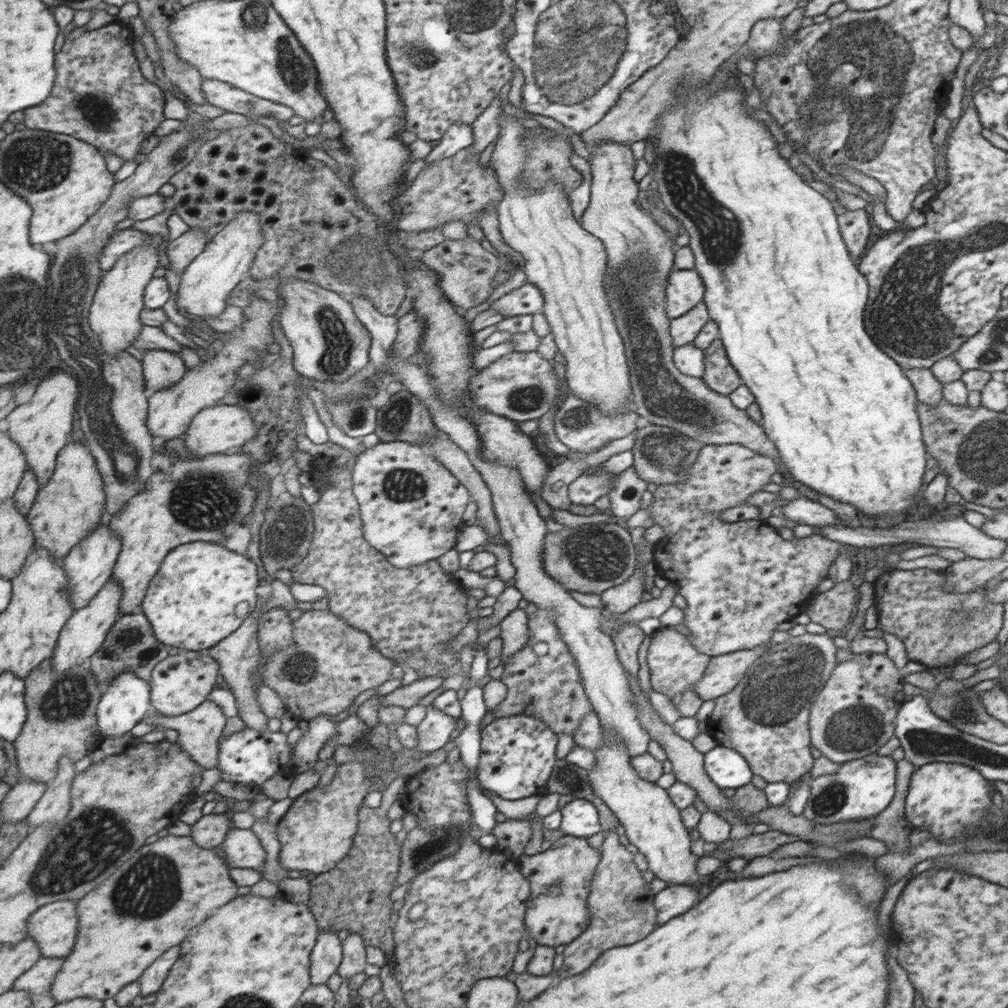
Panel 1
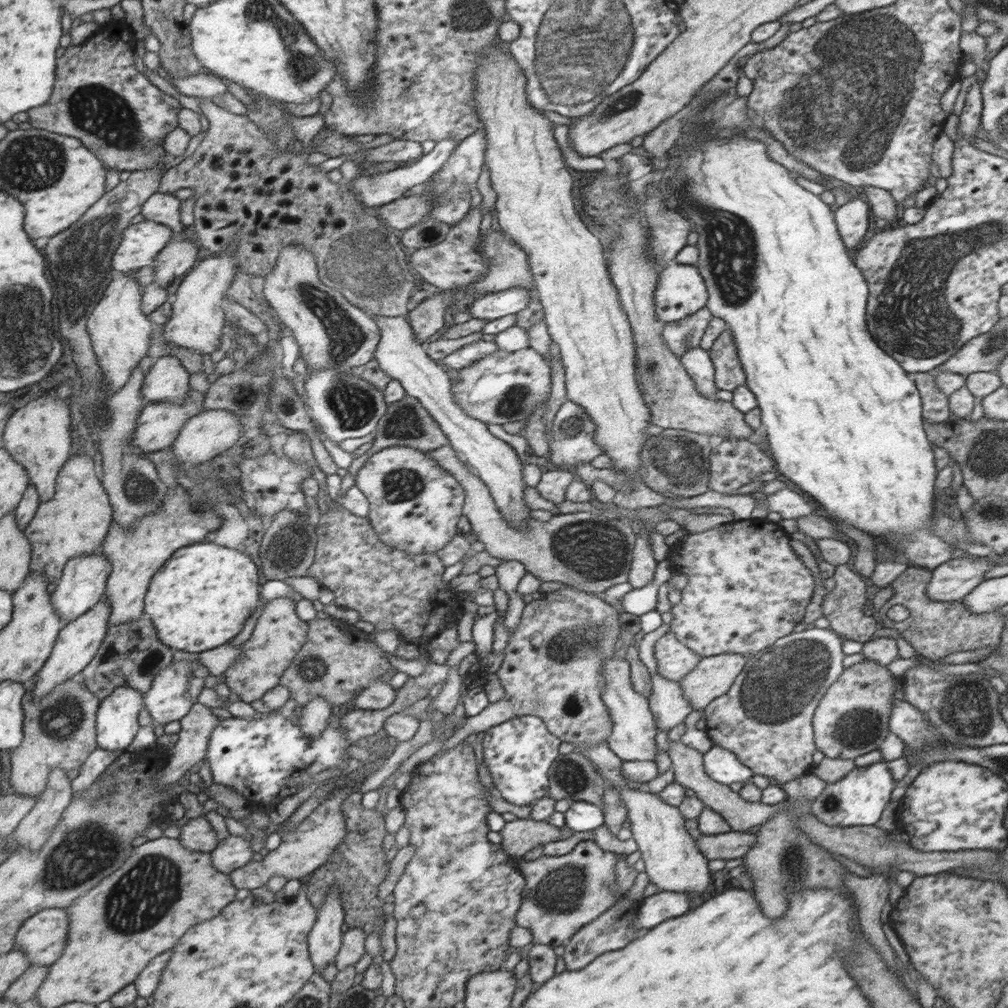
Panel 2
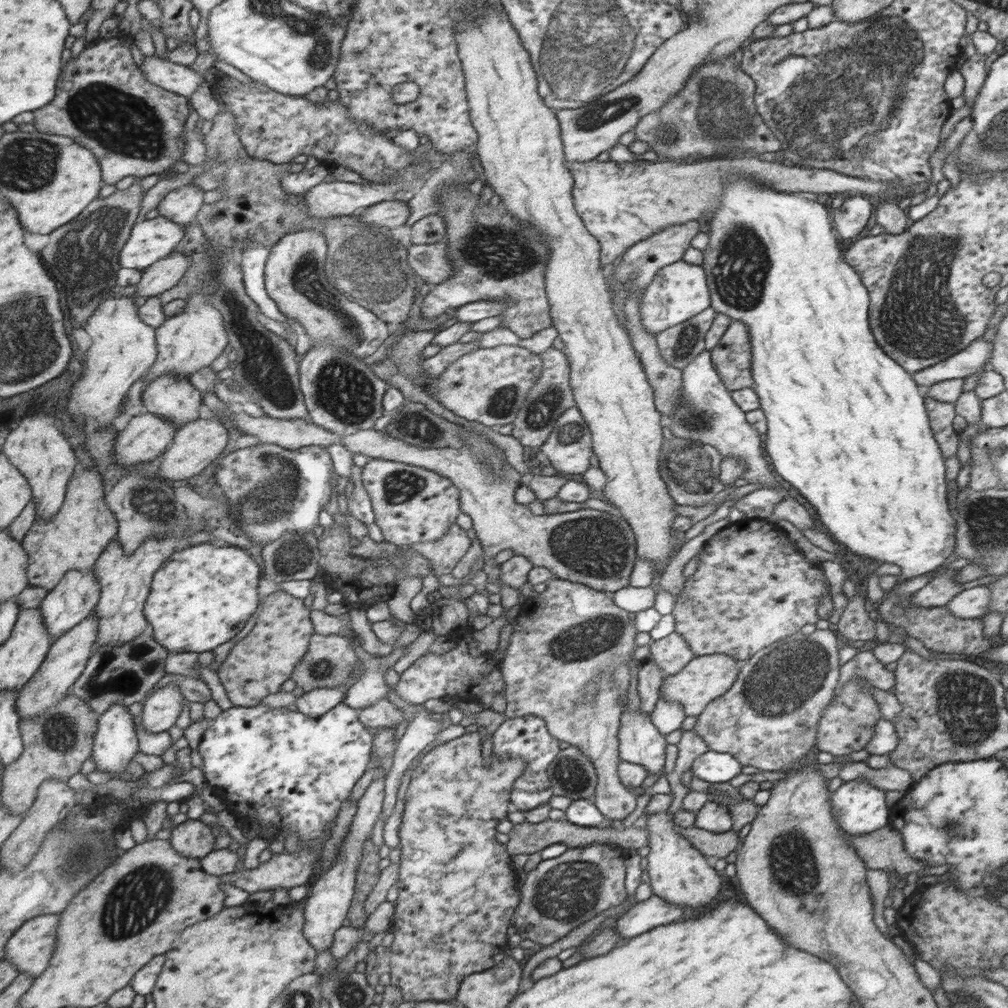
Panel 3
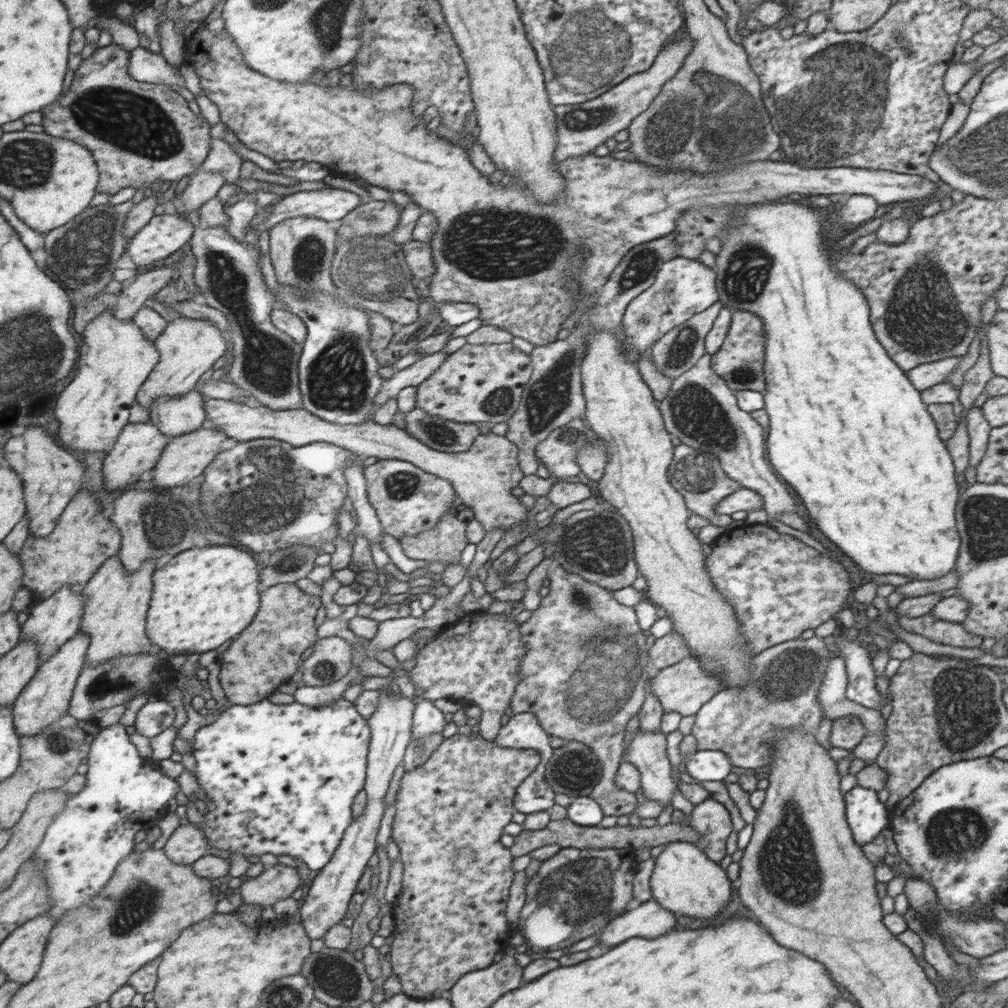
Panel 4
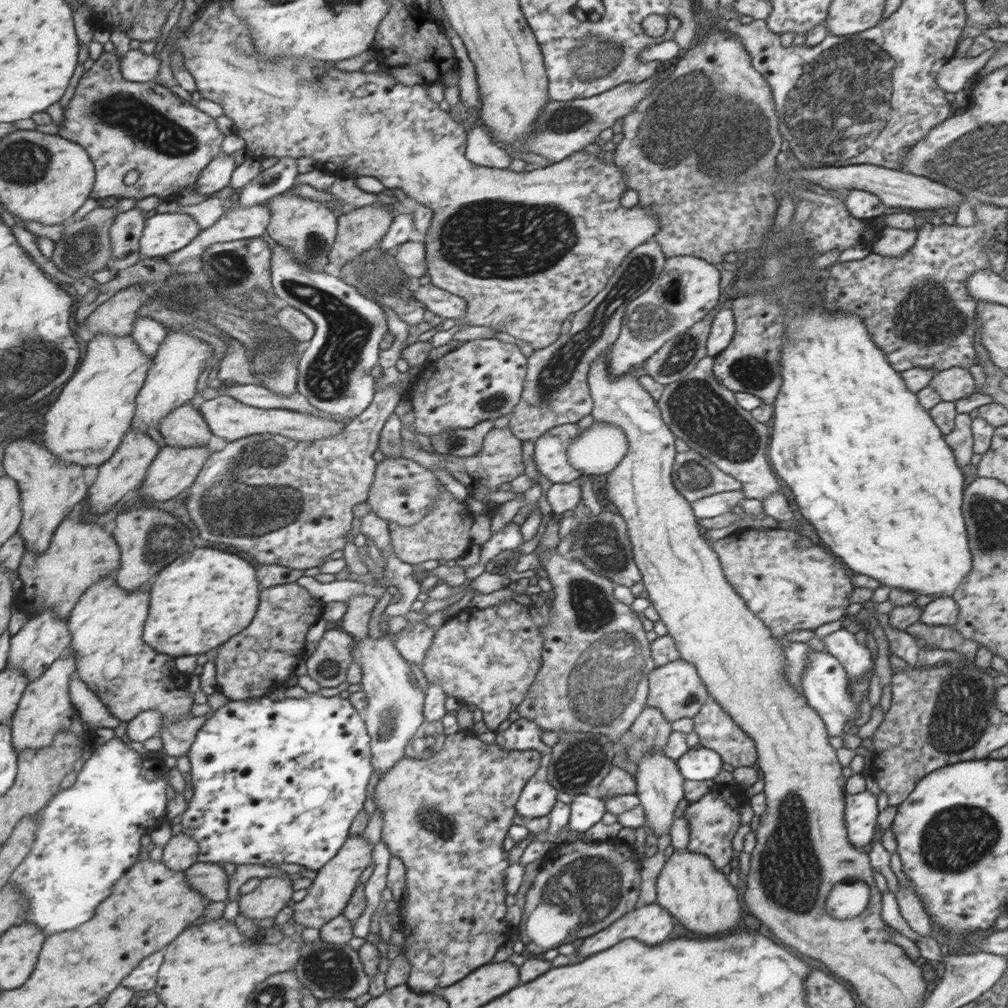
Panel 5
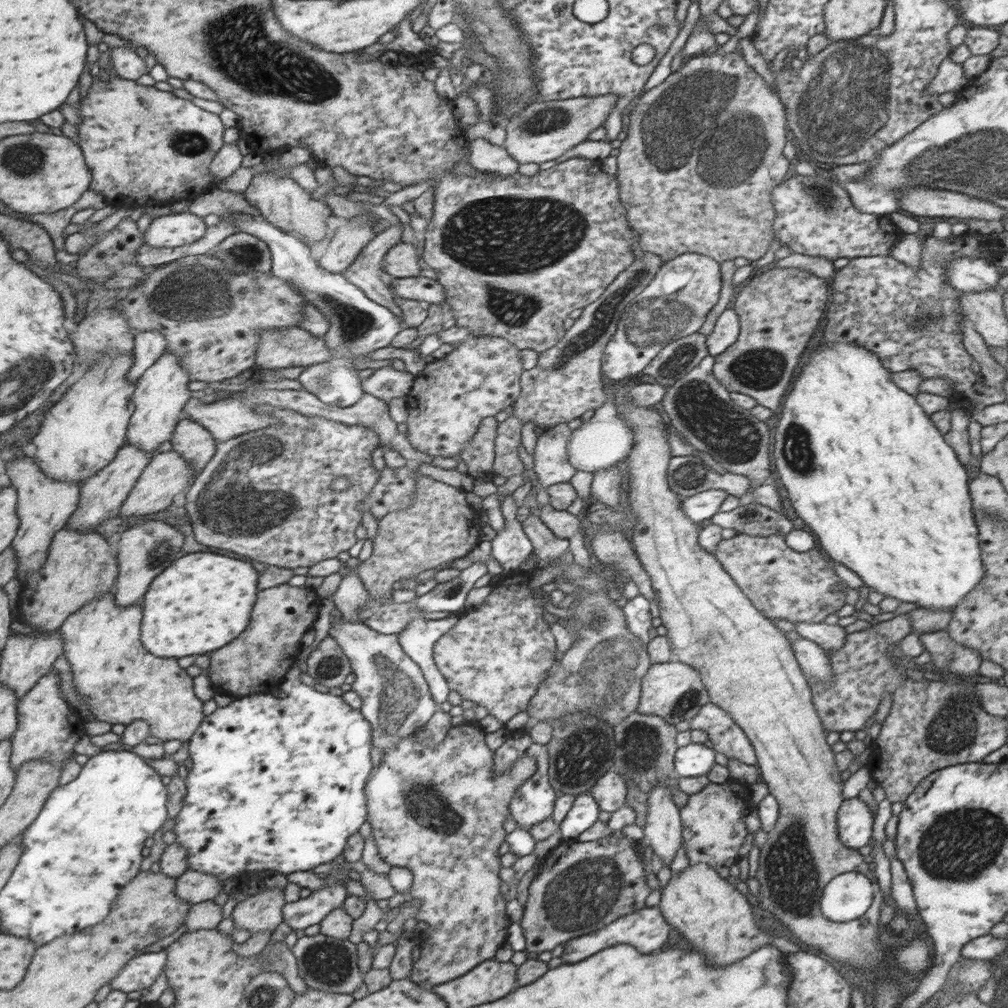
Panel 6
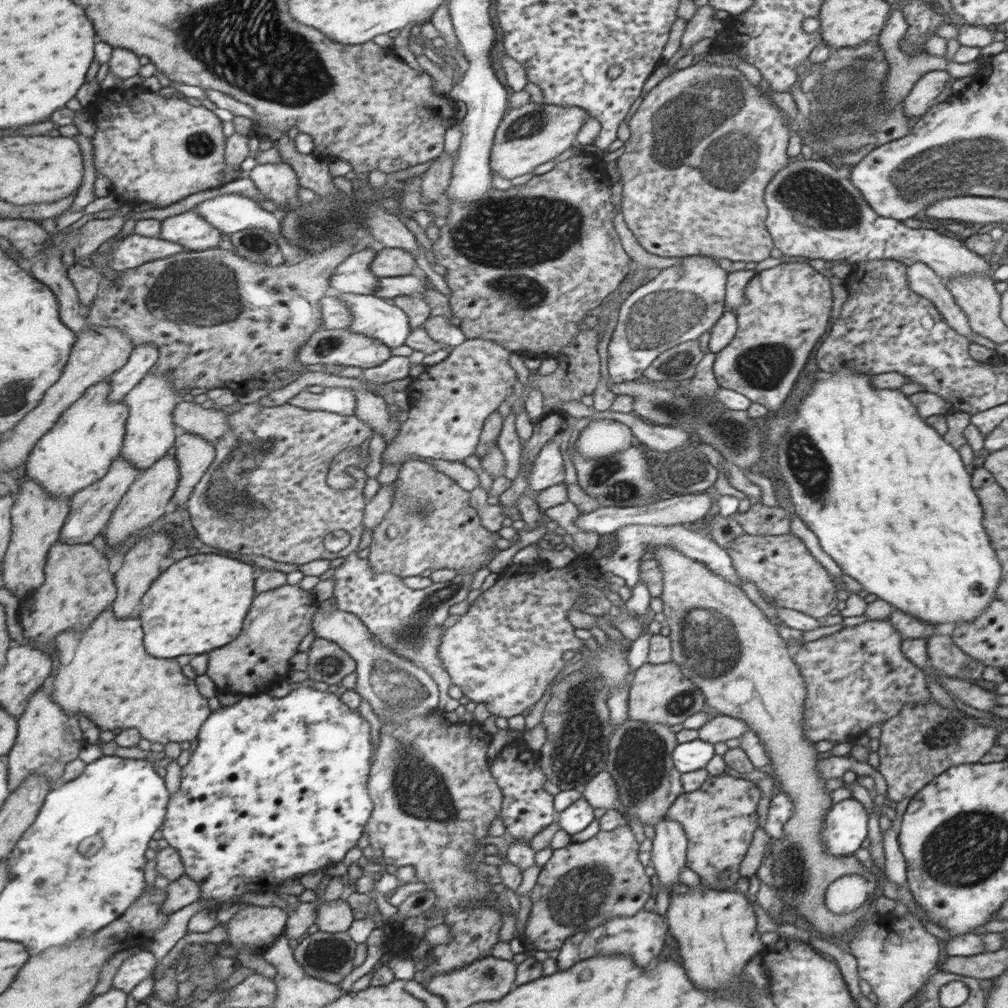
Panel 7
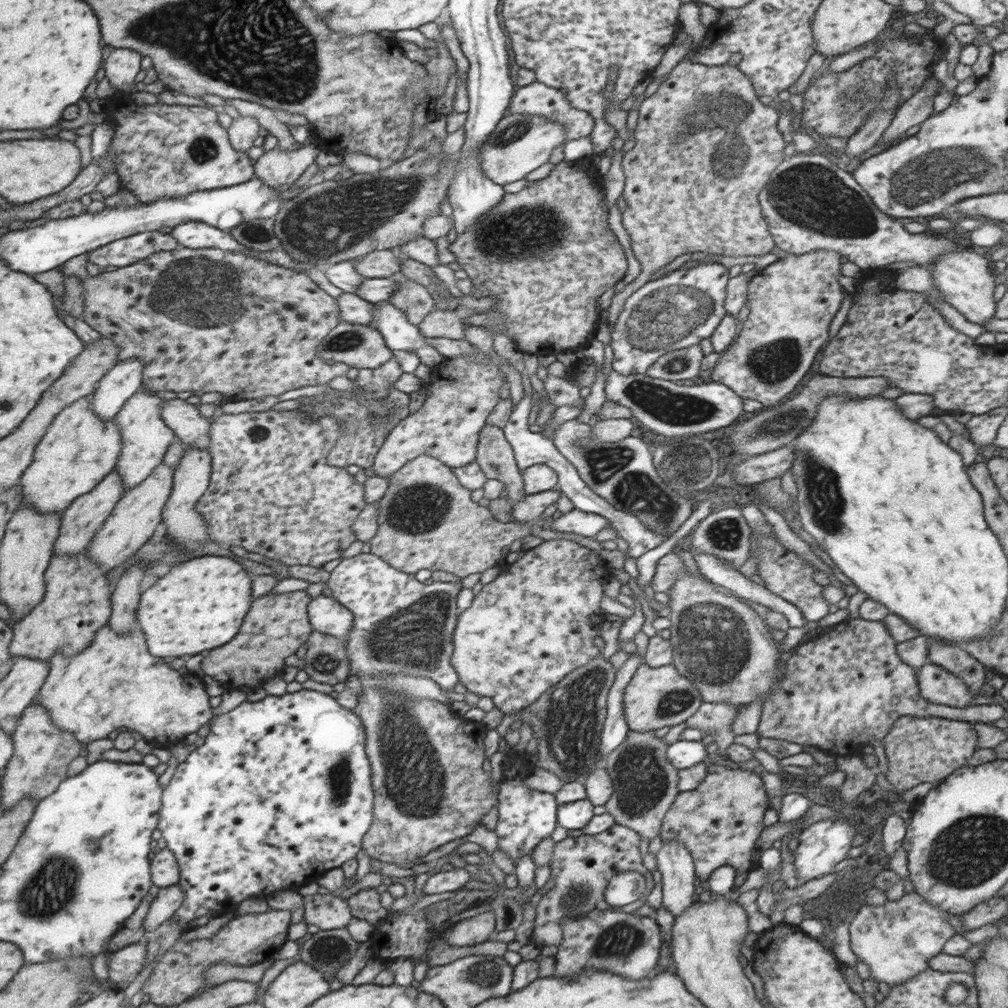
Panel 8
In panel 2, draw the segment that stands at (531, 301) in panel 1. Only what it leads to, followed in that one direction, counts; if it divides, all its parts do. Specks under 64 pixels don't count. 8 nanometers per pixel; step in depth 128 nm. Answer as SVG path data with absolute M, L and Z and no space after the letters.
M519 287L483 294L468 302L467 309L471 319L495 320L509 314L517 314L530 303L530 292Z

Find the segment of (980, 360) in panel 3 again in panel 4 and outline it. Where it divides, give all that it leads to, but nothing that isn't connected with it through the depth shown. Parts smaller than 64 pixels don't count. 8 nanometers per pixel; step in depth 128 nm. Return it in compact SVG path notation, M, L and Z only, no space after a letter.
M962 357L944 358L932 363L917 365L906 374L917 390L925 390L931 386L942 383L948 377L950 370L955 370Z

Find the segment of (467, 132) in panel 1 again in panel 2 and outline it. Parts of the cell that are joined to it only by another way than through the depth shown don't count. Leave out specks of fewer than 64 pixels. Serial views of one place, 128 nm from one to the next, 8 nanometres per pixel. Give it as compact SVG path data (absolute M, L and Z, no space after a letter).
M445 139L444 141L436 142L433 149L426 154L422 154L415 162L397 167L386 174L366 175L355 177L349 181L349 186L358 194L360 201L365 203L365 206L379 207L387 204L392 200L403 197L403 192L414 190L420 183L425 183L427 180L437 173L441 164L443 164L458 145L455 139Z

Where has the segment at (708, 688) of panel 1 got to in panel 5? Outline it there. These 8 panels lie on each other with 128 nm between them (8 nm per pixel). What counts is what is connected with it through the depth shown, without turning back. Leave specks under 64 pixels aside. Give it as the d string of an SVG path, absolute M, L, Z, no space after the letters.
M678 659L648 673L647 706L657 707L669 723L679 718L693 718L699 712L700 706L709 699L708 689L699 672L689 662Z

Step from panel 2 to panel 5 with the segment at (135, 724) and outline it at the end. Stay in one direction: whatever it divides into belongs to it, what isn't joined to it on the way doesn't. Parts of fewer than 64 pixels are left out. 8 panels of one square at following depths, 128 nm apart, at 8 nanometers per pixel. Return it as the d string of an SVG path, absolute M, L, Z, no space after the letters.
M117 737L91 749L78 773L77 782L56 794L40 814L40 830L32 852L9 883L15 883L30 900L25 922L40 926L46 934L65 932L93 918L97 906L112 895L116 882L139 861L141 836L151 834L167 812L167 788L163 768L151 766L151 759L129 748Z

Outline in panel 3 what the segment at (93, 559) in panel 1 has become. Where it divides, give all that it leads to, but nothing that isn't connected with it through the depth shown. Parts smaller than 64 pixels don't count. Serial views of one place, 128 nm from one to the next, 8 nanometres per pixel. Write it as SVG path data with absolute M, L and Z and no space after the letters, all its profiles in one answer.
M93 568L93 572L71 570L52 591L47 592L40 605L44 622L52 636L51 640L55 642L60 636L74 629L93 614L96 606L100 604L100 599L101 586L99 578L95 574L95 568Z

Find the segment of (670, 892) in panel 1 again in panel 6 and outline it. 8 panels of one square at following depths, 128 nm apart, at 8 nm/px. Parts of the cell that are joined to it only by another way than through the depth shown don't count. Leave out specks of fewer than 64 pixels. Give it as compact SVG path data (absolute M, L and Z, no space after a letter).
M644 907L635 912L626 914L624 917L617 918L616 921L610 922L608 925L595 930L593 933L581 935L565 942L560 958L563 963L579 962L592 954L599 953L600 950L607 949L613 945L631 944L637 946L637 950L641 950L641 954L649 954L653 950L657 950L667 934L669 934L669 922L663 920L659 907Z

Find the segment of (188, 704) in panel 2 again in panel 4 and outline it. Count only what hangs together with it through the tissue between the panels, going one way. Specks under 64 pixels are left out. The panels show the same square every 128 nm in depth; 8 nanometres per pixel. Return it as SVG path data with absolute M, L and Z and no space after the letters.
M166 697L155 701L148 701L137 712L135 721L136 732L151 738L165 732L174 726L176 708Z

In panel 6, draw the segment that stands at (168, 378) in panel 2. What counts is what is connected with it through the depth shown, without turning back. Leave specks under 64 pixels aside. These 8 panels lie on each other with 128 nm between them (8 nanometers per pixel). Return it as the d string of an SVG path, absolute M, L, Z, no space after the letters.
M182 418L170 440L173 450L189 459L196 468L197 478L215 456L217 440L211 431L195 419Z

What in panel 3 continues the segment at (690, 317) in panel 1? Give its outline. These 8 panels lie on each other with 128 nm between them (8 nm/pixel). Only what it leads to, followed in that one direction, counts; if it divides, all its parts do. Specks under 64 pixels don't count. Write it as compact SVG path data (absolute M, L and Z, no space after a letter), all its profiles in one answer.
M705 308L671 328L655 334L658 349L665 362L682 369L696 354L704 349L704 336L716 313L713 308Z

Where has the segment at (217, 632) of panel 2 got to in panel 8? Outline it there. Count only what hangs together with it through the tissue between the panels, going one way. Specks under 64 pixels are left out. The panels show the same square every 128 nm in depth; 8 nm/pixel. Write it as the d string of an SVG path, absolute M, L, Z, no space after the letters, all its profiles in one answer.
M203 556L175 566L143 594L139 622L149 638L153 656L201 654L231 642L251 610L253 584L243 564L223 556Z

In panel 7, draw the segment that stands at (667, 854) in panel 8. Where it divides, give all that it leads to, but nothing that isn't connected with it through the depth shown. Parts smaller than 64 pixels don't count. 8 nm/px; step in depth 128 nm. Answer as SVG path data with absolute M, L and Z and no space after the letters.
M665 815L655 823L653 830L650 865L658 876L659 884L670 894L671 886L679 882L679 870L685 866L687 837L681 825L677 821L666 819Z

